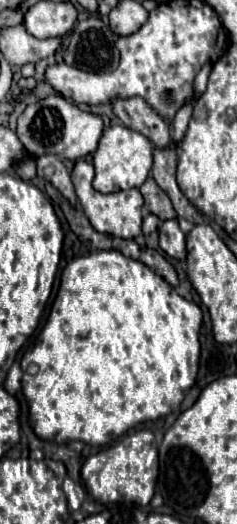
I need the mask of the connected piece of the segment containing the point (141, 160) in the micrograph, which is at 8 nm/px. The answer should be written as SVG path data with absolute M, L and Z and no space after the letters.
M115 124L115 126L109 126L103 132L99 146L93 154L93 166L95 166L93 186L99 192L109 194L109 192L115 192L115 190L139 188L145 182L145 178L149 176L149 170L153 166L153 146L137 130L131 130L123 124Z

